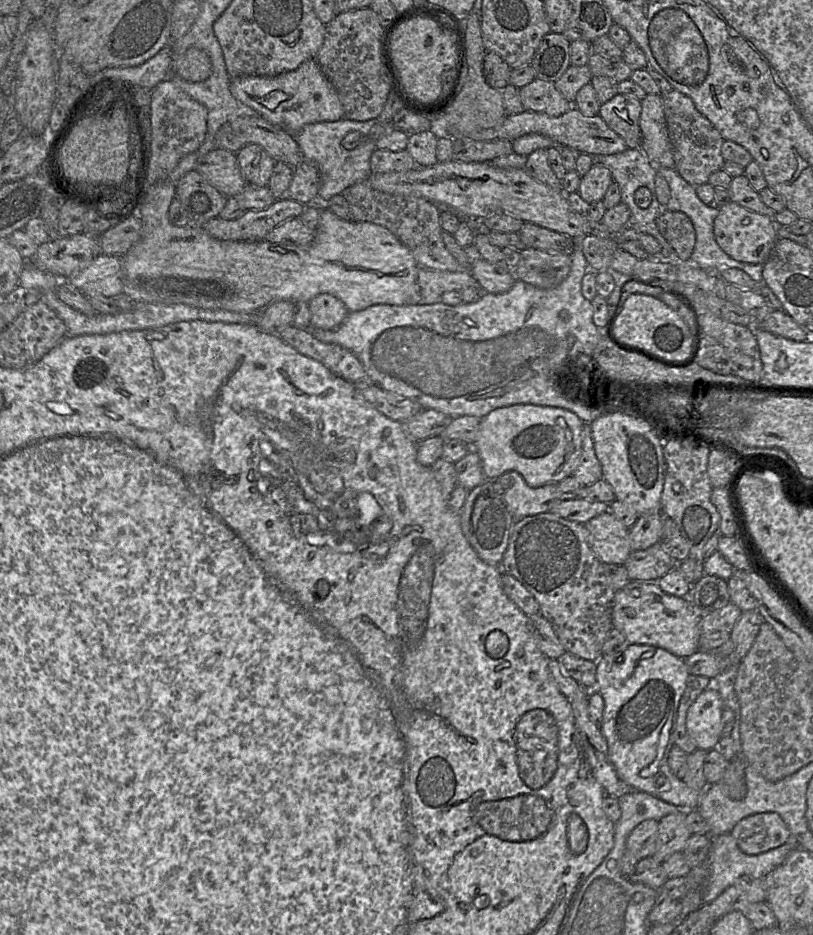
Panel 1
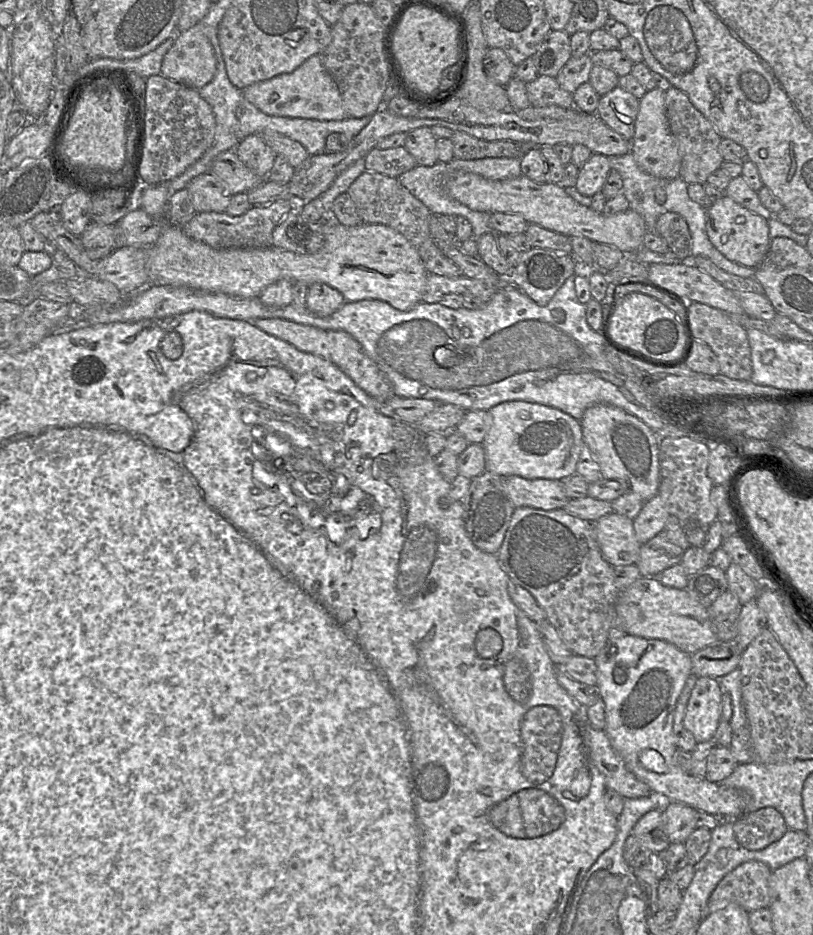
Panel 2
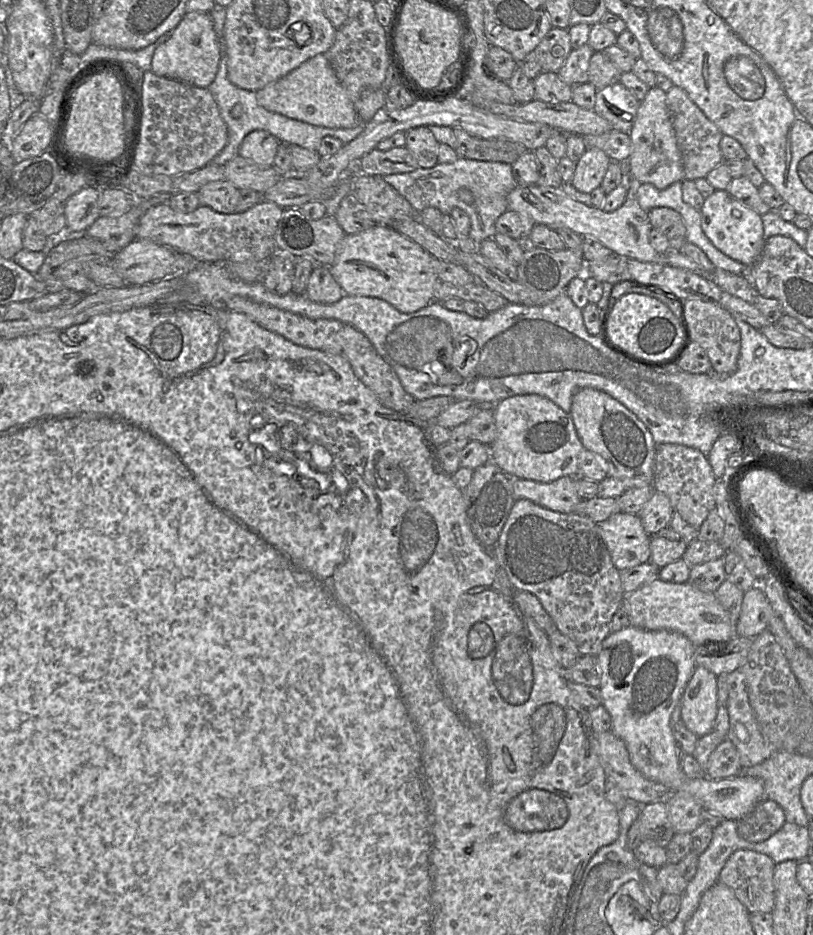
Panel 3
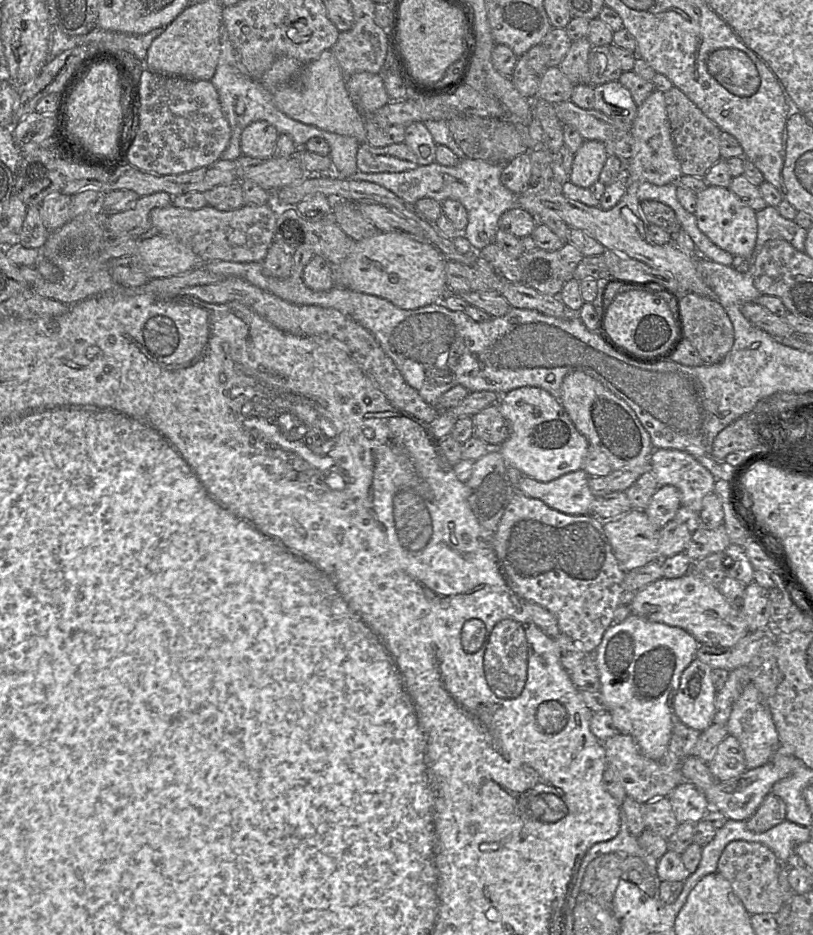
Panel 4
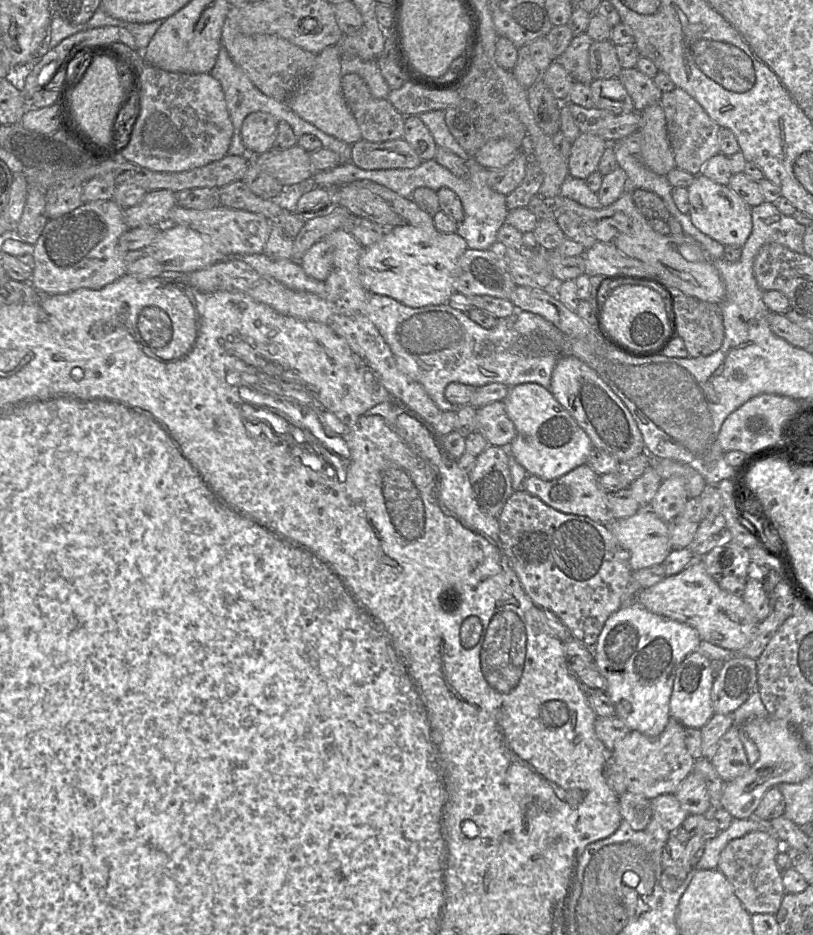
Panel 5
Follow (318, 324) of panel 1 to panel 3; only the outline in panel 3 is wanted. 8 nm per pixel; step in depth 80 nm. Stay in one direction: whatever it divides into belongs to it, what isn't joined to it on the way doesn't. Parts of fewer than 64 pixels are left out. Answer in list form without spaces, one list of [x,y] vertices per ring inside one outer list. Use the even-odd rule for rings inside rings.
[[[315,264],[308,279],[305,295],[319,304],[333,304],[346,294],[330,273],[328,266]]]

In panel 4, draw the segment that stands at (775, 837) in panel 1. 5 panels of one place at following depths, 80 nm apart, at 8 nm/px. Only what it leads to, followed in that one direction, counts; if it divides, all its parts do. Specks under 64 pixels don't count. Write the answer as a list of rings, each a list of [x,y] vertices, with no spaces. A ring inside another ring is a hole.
[[[769,793],[755,813],[746,820],[747,828],[755,833],[763,833],[786,820],[786,805],[784,801]]]

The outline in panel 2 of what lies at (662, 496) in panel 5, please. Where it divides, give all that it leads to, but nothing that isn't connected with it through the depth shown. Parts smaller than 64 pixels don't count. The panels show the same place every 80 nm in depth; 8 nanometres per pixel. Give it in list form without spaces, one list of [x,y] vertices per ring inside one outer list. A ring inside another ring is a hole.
[[[659,494],[644,502],[634,519],[634,530],[638,541],[643,545],[661,533],[670,516],[665,503]]]

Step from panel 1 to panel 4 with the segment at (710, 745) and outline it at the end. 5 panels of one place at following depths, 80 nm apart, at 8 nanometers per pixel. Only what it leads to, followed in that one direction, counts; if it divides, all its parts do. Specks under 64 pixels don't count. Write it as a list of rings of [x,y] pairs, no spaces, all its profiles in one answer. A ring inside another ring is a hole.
[[[698,658],[683,671],[672,699],[675,719],[699,732],[713,724],[716,690],[712,668]]]

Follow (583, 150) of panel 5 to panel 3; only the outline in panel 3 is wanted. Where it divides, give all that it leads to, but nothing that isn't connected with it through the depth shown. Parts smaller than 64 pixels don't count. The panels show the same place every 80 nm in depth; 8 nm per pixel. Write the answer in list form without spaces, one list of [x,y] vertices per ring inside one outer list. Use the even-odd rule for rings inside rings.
[[[588,147],[576,162],[572,185],[579,191],[590,194],[600,187],[612,160],[600,149]]]

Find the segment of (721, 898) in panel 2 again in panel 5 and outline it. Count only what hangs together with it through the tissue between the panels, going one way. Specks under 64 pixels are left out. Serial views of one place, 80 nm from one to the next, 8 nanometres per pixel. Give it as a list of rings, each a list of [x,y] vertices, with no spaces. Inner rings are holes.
[[[754,831],[728,842],[722,850],[717,866],[732,885],[741,904],[749,914],[775,914],[786,894],[782,883],[782,871],[776,864],[776,856],[782,850],[781,842],[773,834]]]

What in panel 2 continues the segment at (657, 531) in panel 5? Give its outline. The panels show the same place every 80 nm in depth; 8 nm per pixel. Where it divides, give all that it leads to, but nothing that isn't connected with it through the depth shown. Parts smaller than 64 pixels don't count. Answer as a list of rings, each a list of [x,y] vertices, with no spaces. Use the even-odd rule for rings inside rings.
[[[611,512],[595,522],[598,543],[605,560],[612,566],[635,564],[642,544],[638,541],[633,520]]]

